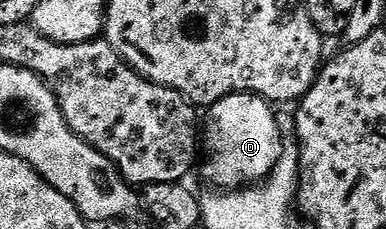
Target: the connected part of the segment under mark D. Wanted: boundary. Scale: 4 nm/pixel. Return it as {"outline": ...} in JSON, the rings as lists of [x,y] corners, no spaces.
{"outline":[[[235,92],[207,109],[208,121],[202,124],[202,148],[208,151],[204,176],[212,186],[220,190],[240,190],[271,174],[280,157],[280,131],[276,125],[277,113],[272,112],[272,108],[262,96]]]}

